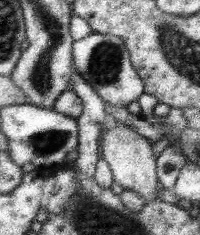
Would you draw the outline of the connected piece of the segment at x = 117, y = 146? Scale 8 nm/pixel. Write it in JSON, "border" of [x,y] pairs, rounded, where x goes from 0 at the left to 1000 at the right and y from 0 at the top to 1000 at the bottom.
{"border":[[[590,523],[575,545],[530,557],[495,600],[495,664],[545,706],[565,774],[690,826],[690,838],[735,860],[785,847],[810,791],[770,715],[770,655],[730,591],[700,587],[650,536]]]}

